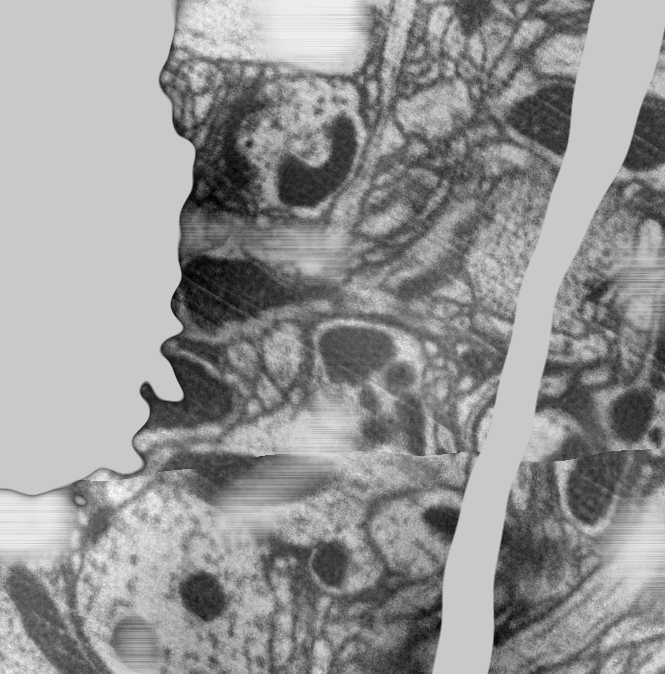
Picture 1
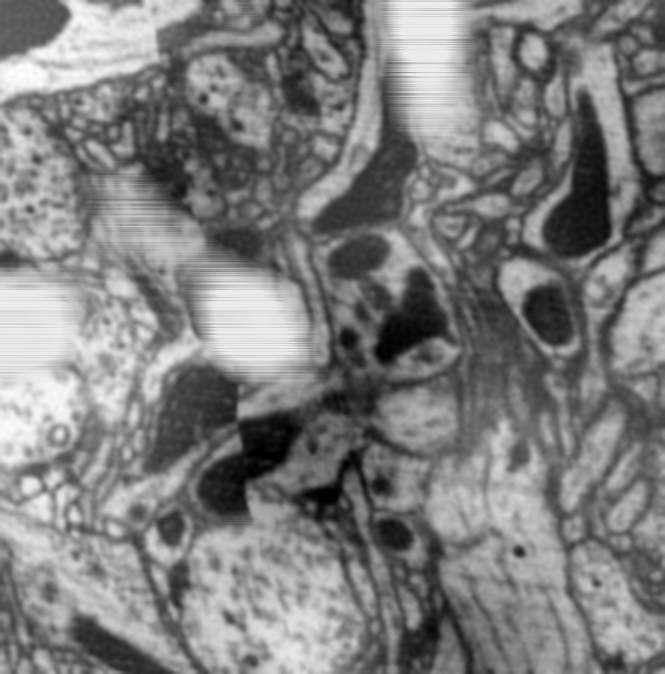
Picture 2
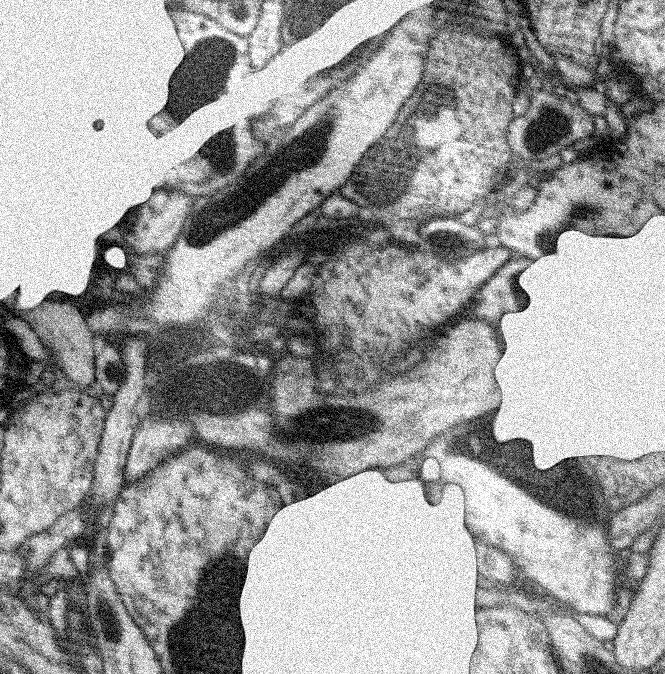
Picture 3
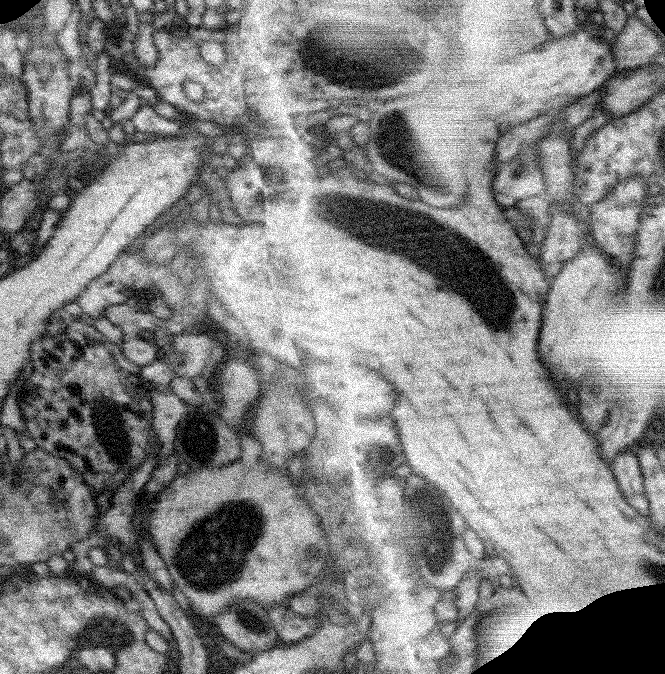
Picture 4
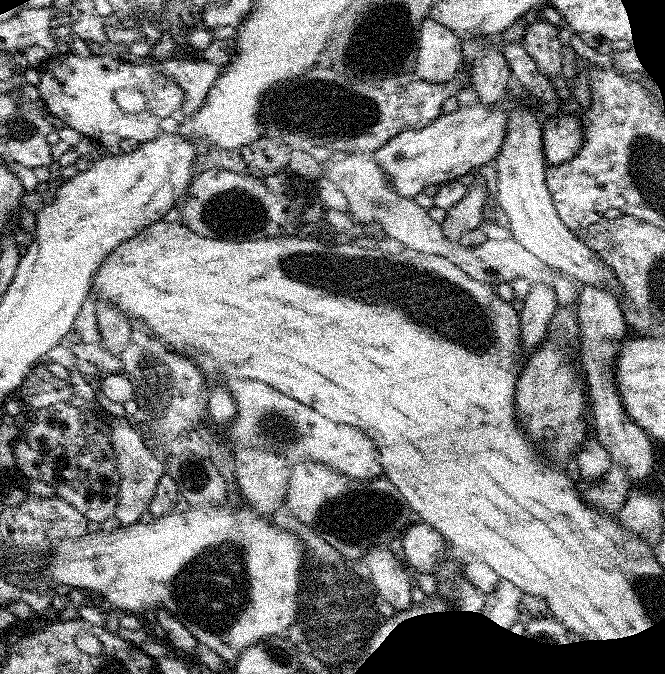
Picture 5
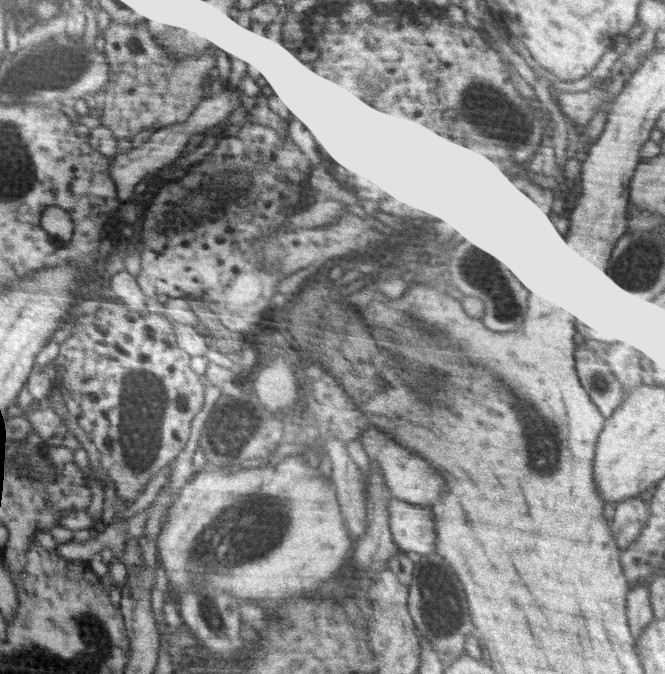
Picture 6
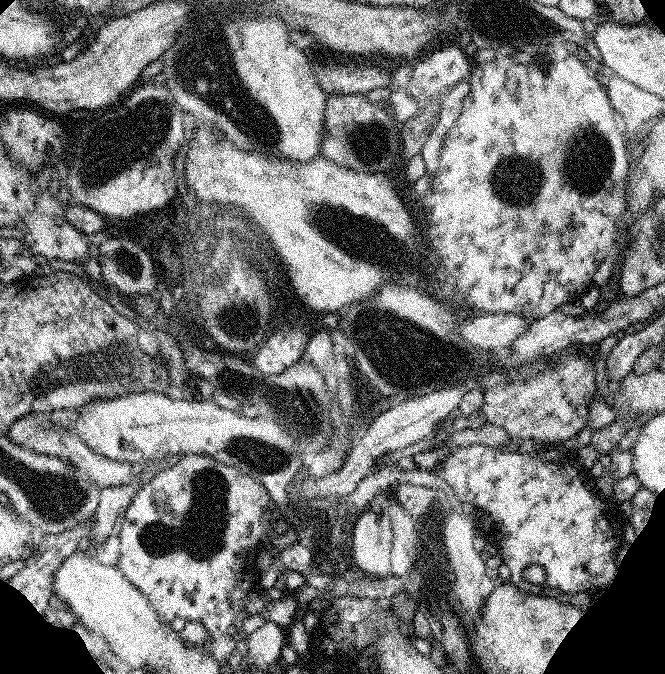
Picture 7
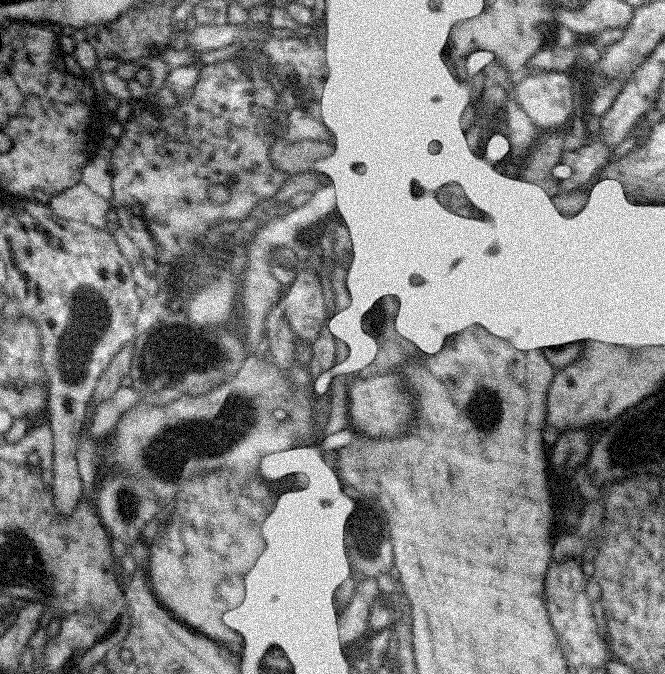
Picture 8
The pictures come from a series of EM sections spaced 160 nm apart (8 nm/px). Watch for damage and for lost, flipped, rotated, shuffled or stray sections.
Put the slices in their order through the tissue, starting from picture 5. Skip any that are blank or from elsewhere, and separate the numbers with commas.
5, 4, 6, 8, 2, 1, 7, 3

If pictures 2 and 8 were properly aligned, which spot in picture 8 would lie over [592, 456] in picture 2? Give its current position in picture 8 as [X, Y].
[581, 470]

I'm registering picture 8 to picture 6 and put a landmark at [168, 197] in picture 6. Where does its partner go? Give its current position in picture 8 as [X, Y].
[132, 116]

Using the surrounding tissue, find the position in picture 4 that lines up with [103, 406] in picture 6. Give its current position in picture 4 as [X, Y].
[76, 430]

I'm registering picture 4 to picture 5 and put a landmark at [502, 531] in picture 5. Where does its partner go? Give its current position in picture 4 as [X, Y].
[490, 493]

